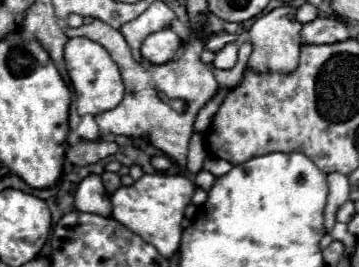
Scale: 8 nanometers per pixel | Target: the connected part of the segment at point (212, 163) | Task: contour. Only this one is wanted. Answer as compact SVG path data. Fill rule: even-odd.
M210 158L209 159L209 171L215 176L222 176L230 170L232 170L234 166L230 164L228 161L220 159L220 158Z

